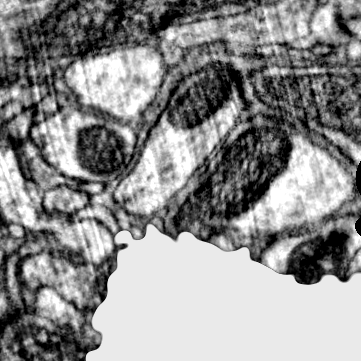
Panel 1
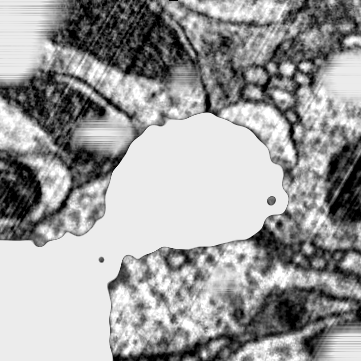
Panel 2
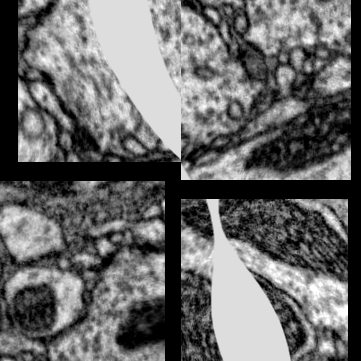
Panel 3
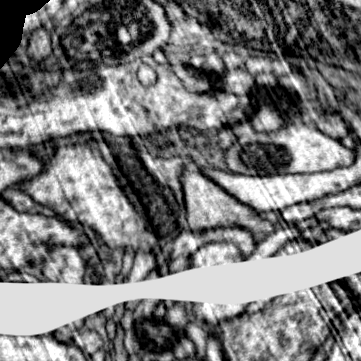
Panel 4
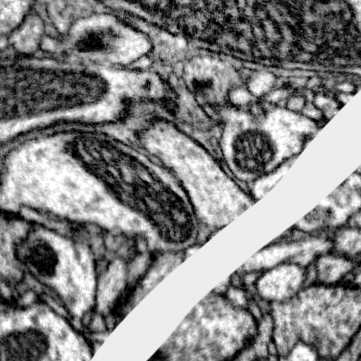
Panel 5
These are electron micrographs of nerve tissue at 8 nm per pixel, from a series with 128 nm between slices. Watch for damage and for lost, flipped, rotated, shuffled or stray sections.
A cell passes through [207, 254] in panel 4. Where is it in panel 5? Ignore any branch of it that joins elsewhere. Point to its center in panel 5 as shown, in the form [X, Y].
[284, 282]

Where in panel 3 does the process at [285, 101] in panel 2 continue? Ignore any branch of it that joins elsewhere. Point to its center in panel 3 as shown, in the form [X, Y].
[79, 260]

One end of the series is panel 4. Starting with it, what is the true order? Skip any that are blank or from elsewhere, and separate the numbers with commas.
4, 5, 1, 3, 2

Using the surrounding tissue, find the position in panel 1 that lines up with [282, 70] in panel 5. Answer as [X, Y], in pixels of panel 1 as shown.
[56, 63]

